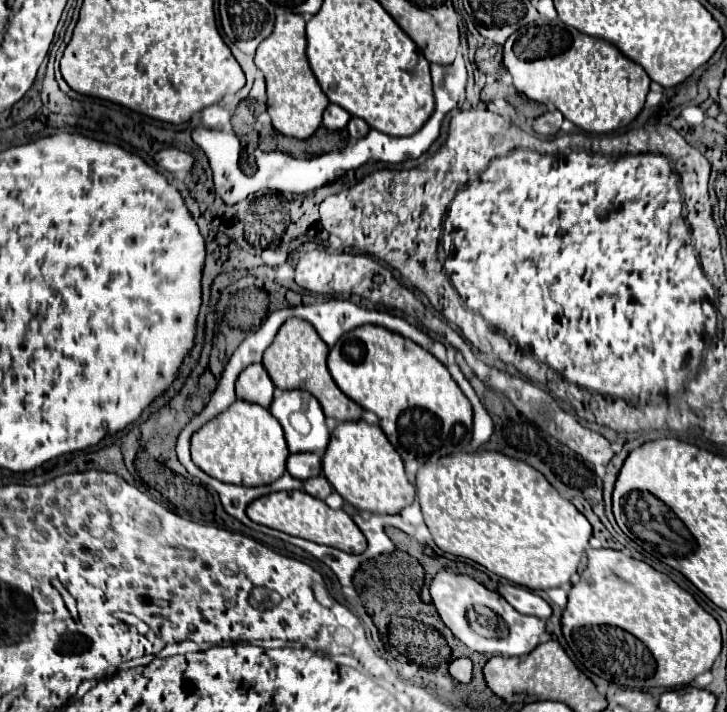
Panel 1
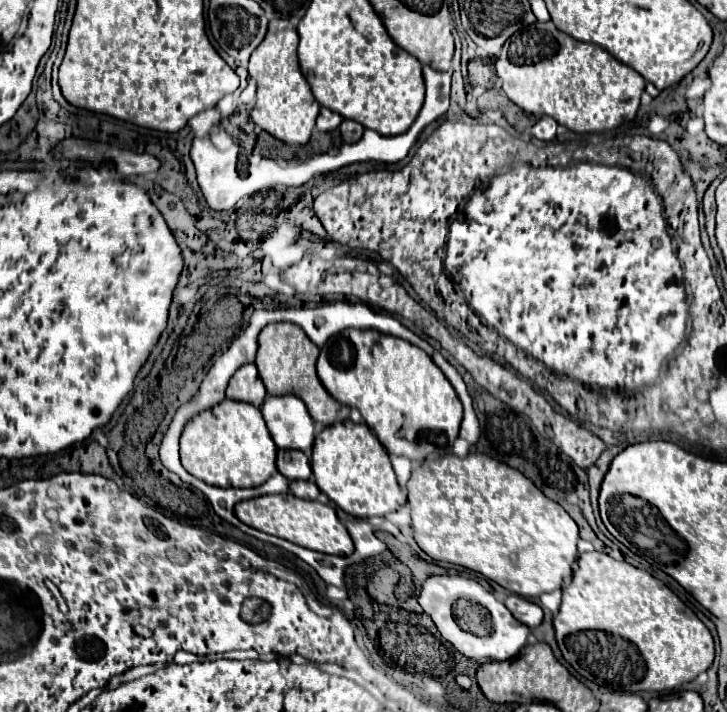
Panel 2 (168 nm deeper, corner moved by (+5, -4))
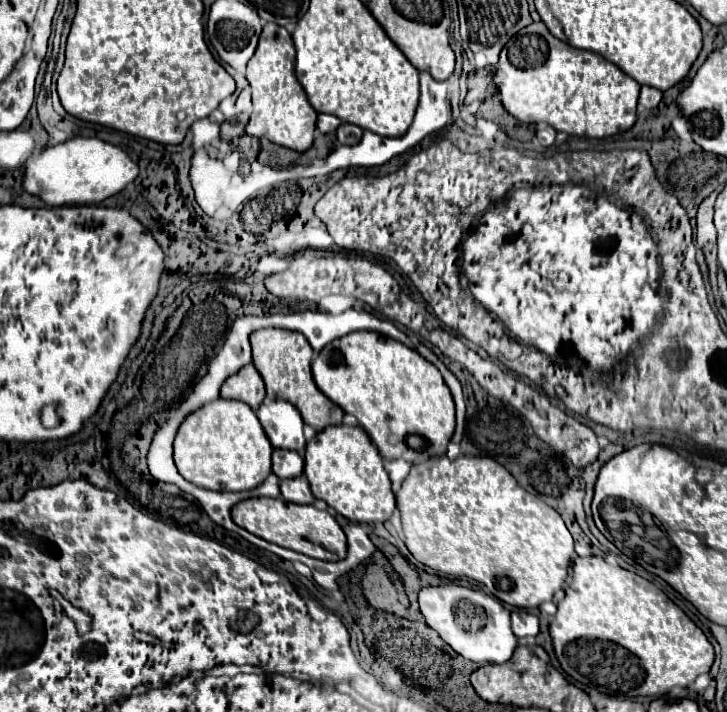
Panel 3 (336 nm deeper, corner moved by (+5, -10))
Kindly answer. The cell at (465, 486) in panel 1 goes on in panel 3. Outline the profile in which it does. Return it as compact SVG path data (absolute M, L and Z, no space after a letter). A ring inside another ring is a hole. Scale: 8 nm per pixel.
M460 455L454 461L448 457L428 459L426 463L412 465L412 469L408 461L392 459L384 461L384 467L390 475L394 493L400 489L396 499L402 513L404 543L422 565L438 573L480 581L492 595L514 607L532 609L544 601L552 601L568 575L568 565L574 555L574 539L562 517L542 499L522 489L500 463L490 457Z

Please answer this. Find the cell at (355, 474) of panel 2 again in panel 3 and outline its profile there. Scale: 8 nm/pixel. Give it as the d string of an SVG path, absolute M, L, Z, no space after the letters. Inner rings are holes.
M345 413L343 424L326 427L306 447L304 473L310 481L316 499L328 503L336 513L358 523L388 521L396 511L396 499L390 489L390 479L384 469L382 457L366 431L358 427L357 419Z

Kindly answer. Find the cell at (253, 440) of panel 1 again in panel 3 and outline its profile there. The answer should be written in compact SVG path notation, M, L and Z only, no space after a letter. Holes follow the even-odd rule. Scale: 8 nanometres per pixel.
M216 399L190 413L174 439L174 461L186 481L214 491L248 491L272 473L272 445L256 413L238 401Z

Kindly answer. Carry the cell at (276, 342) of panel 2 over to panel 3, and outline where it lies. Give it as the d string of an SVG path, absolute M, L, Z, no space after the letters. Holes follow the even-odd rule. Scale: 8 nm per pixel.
M258 329L250 335L252 343L252 355L254 355L254 367L264 379L266 395L270 399L284 399L292 403L300 413L304 423L314 427L316 431L322 431L330 425L340 425L344 411L332 403L314 383L312 379L312 357L314 349L310 343L306 343L306 337L298 331L282 331L282 329Z

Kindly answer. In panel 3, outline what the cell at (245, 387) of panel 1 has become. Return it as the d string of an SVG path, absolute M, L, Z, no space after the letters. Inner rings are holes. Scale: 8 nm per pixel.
M246 365L236 375L226 379L220 395L224 399L236 399L236 401L248 403L256 411L260 407L266 391L264 391L264 381L262 381L260 373L252 365Z

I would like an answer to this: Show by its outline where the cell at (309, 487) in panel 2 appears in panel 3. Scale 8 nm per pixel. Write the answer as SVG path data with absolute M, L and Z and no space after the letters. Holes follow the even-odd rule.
M306 475L280 481L280 491L282 491L282 497L290 503L314 503L314 495L310 491Z

